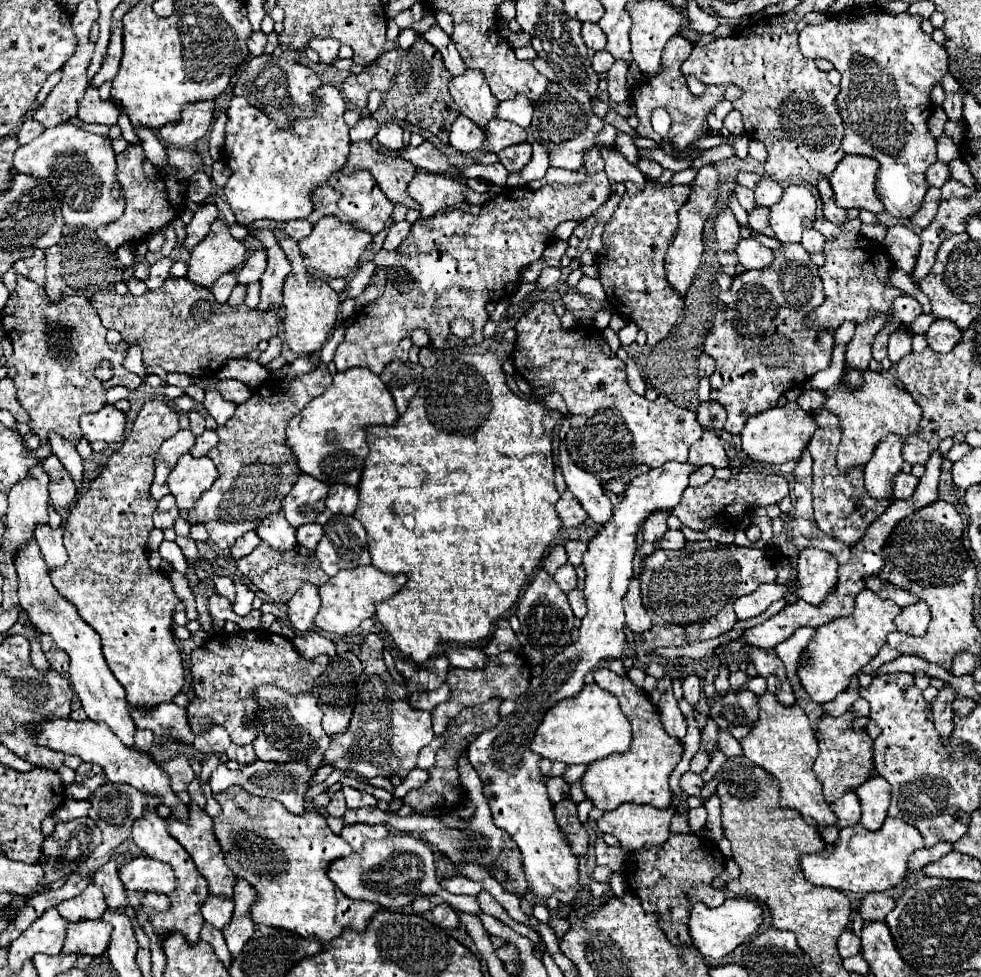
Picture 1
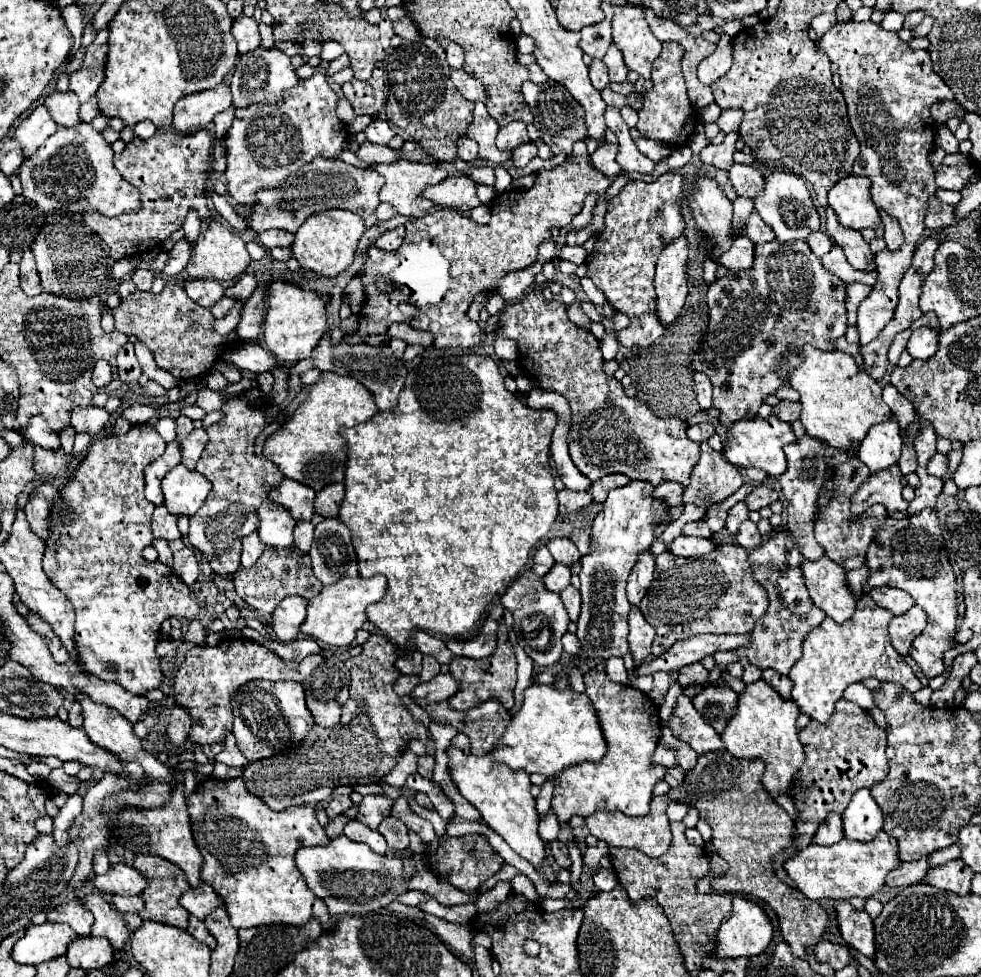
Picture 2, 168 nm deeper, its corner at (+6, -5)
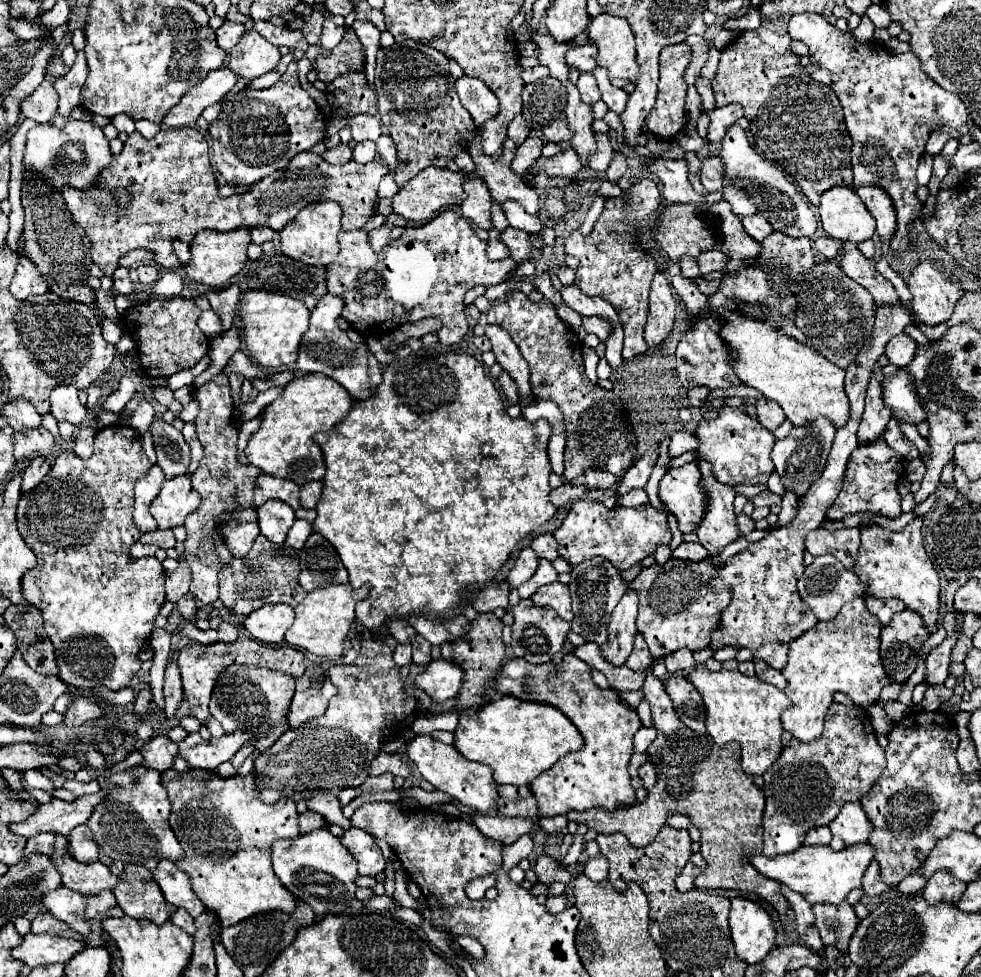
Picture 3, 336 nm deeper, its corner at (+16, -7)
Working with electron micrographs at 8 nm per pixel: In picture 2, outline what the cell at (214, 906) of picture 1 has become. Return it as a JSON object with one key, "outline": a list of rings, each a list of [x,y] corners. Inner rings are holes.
{"outline":[[[202,882],[200,888],[190,888],[188,892],[182,894],[182,900],[180,904],[190,912],[194,914],[198,920],[204,920],[214,908],[220,906],[220,896],[214,892],[214,888],[206,882]]]}

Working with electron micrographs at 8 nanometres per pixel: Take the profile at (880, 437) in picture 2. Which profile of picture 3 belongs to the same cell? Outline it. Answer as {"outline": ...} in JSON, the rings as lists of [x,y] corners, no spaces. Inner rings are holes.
{"outline":[[[872,376],[866,392],[866,410],[858,428],[858,444],[864,446],[884,436],[890,416],[892,416],[892,410],[888,410],[888,406],[882,400],[880,382],[876,380],[876,376]]]}

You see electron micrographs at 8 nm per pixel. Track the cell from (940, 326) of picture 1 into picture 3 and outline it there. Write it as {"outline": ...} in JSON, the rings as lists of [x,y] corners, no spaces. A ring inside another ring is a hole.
{"outline":[[[898,334],[890,340],[890,344],[886,344],[886,356],[888,360],[898,366],[898,368],[904,368],[912,362],[914,354],[916,354],[916,342],[908,336],[908,334]]]}

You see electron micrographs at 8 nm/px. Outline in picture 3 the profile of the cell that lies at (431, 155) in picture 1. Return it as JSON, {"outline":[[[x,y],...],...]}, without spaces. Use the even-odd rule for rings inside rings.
{"outline":[[[340,144],[340,146],[332,148],[332,150],[326,150],[322,154],[322,158],[326,162],[330,162],[330,164],[346,164],[346,162],[352,160],[352,148],[348,144]]]}

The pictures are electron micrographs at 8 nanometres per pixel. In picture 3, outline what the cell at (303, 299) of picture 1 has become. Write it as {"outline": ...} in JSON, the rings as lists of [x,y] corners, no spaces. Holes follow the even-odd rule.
{"outline":[[[250,290],[238,302],[238,314],[246,332],[246,348],[248,352],[268,370],[276,370],[280,366],[292,366],[298,358],[298,348],[304,332],[310,324],[310,310],[284,294]]]}

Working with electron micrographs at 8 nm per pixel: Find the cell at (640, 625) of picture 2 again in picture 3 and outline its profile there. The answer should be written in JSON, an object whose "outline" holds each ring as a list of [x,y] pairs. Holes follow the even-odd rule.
{"outline":[[[638,634],[636,640],[634,640],[634,650],[632,650],[632,654],[628,656],[628,660],[626,660],[626,666],[628,666],[630,670],[644,670],[644,668],[648,668],[650,664],[652,664],[652,656],[650,656],[650,652],[648,652],[648,646],[644,644],[644,638]]]}

